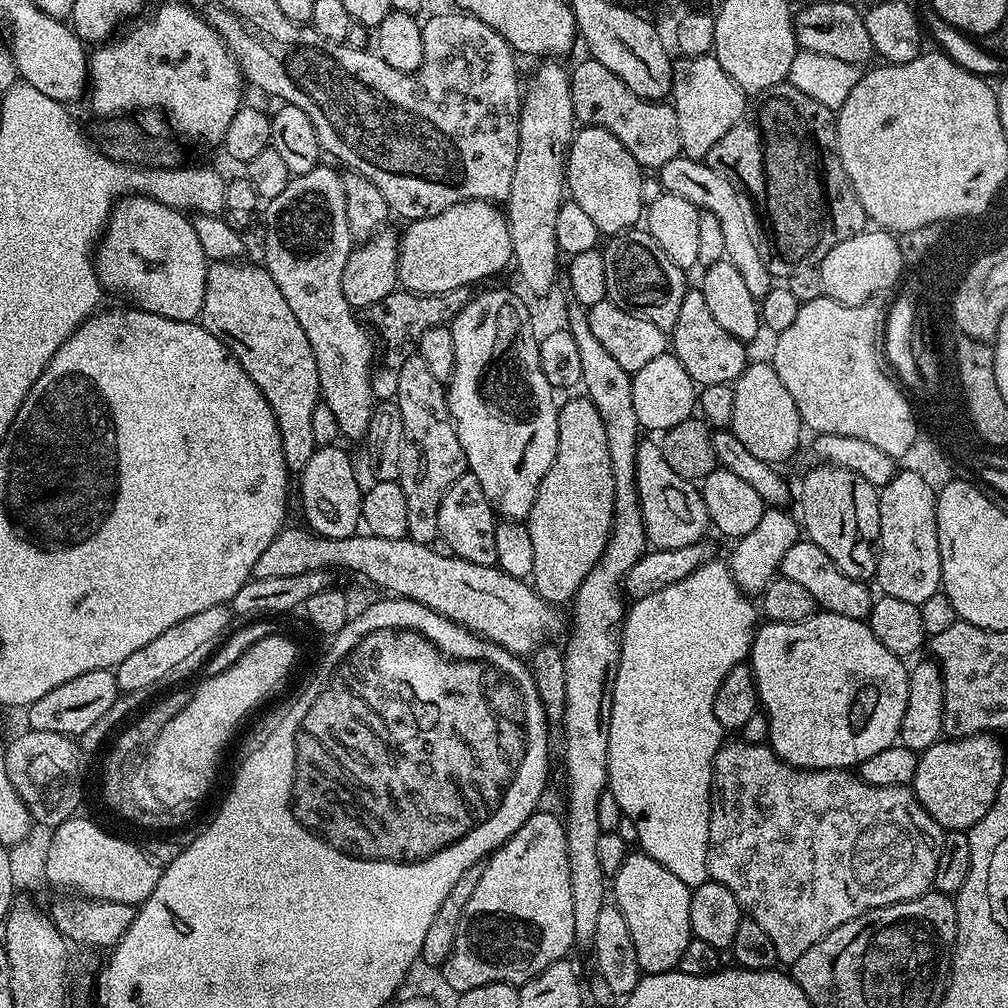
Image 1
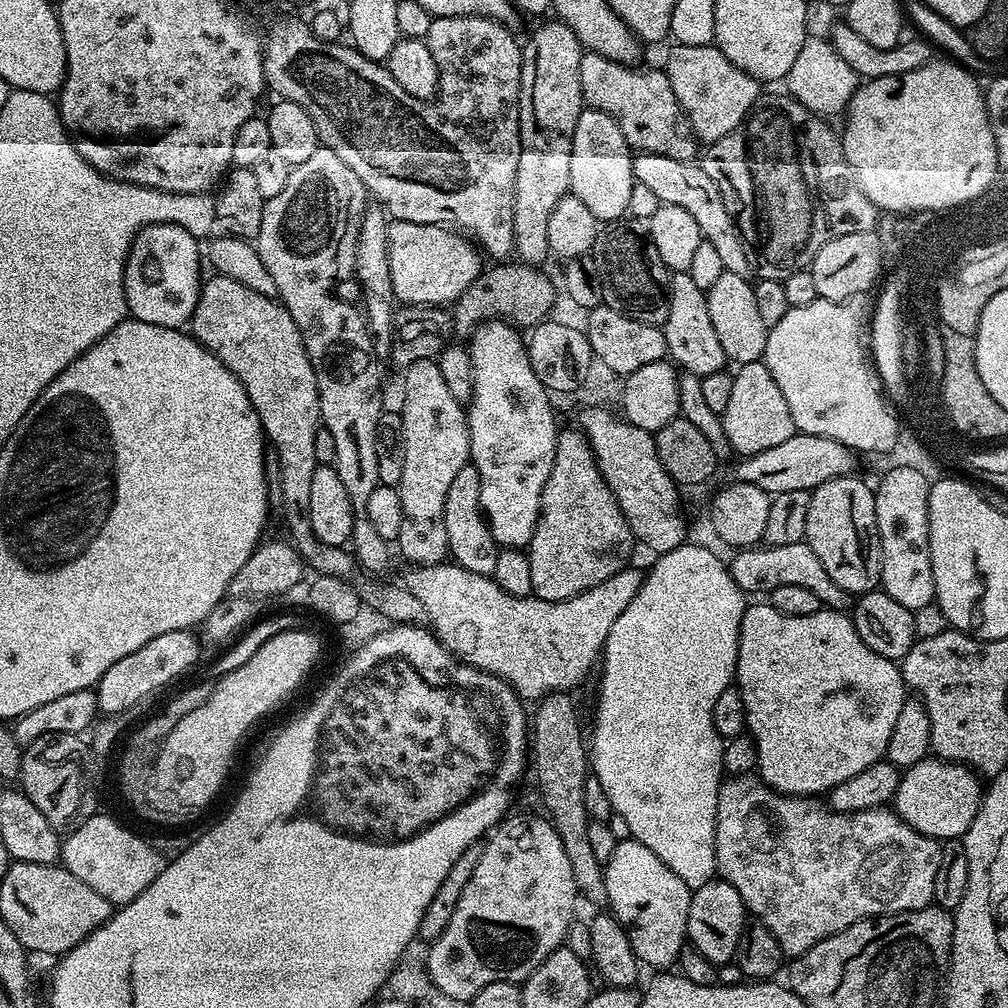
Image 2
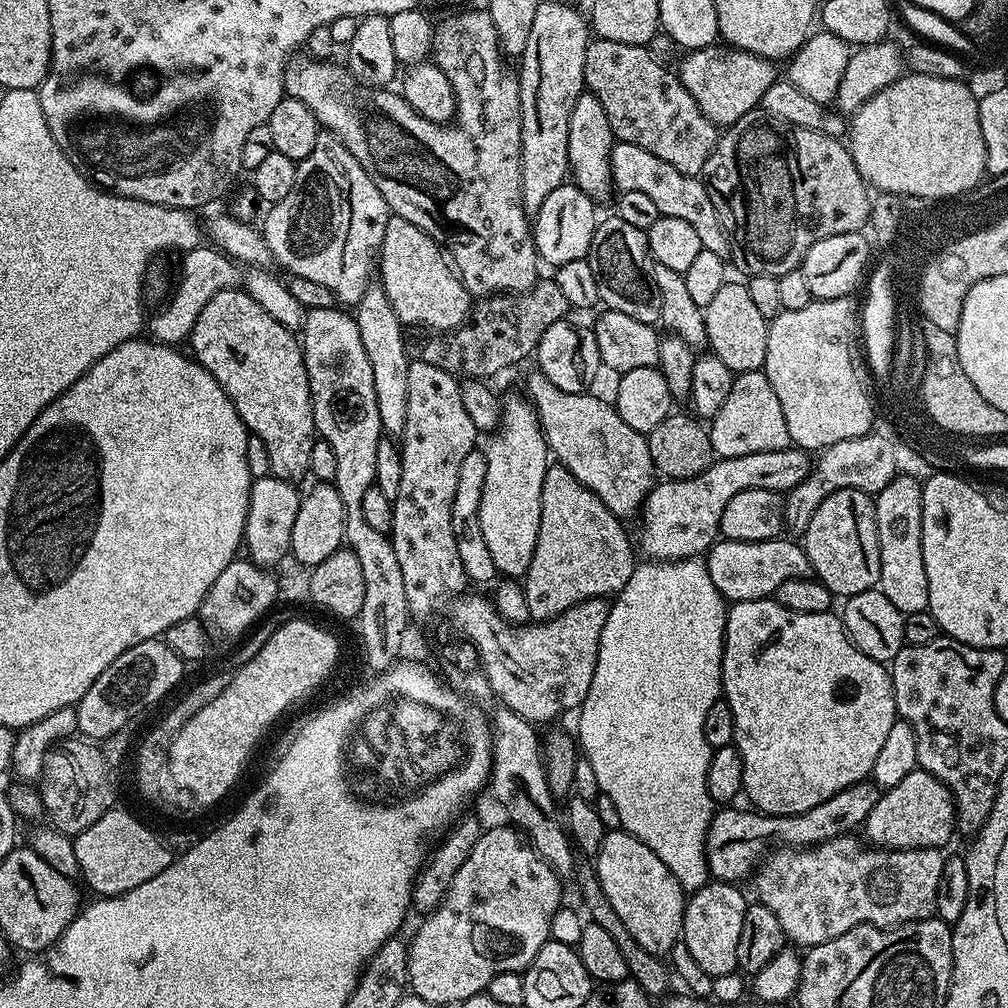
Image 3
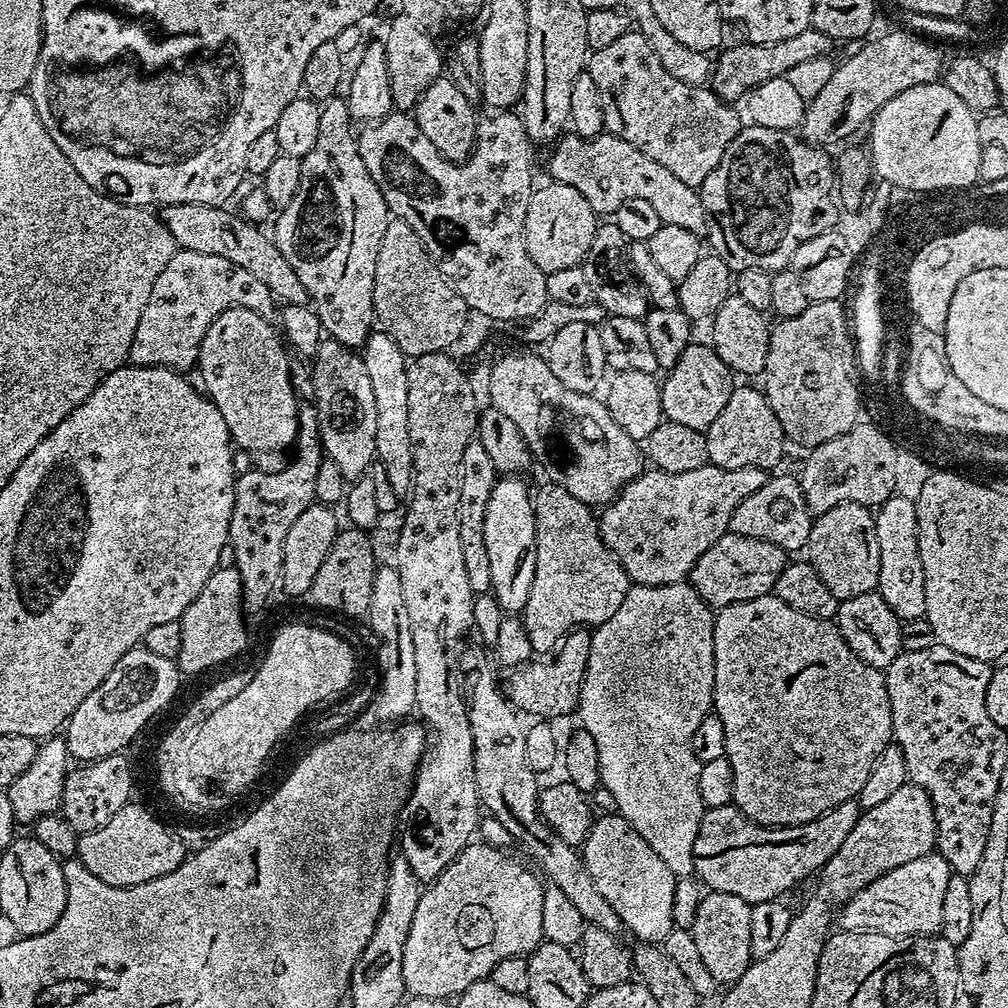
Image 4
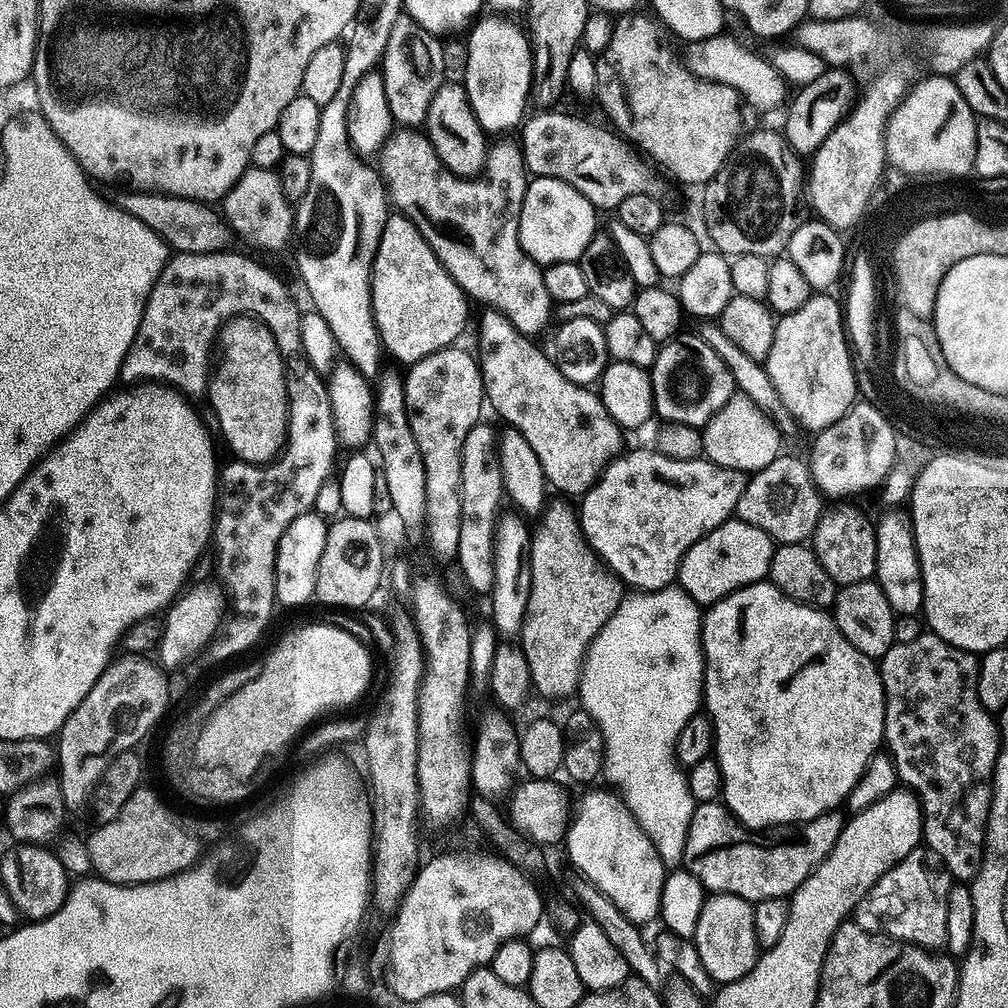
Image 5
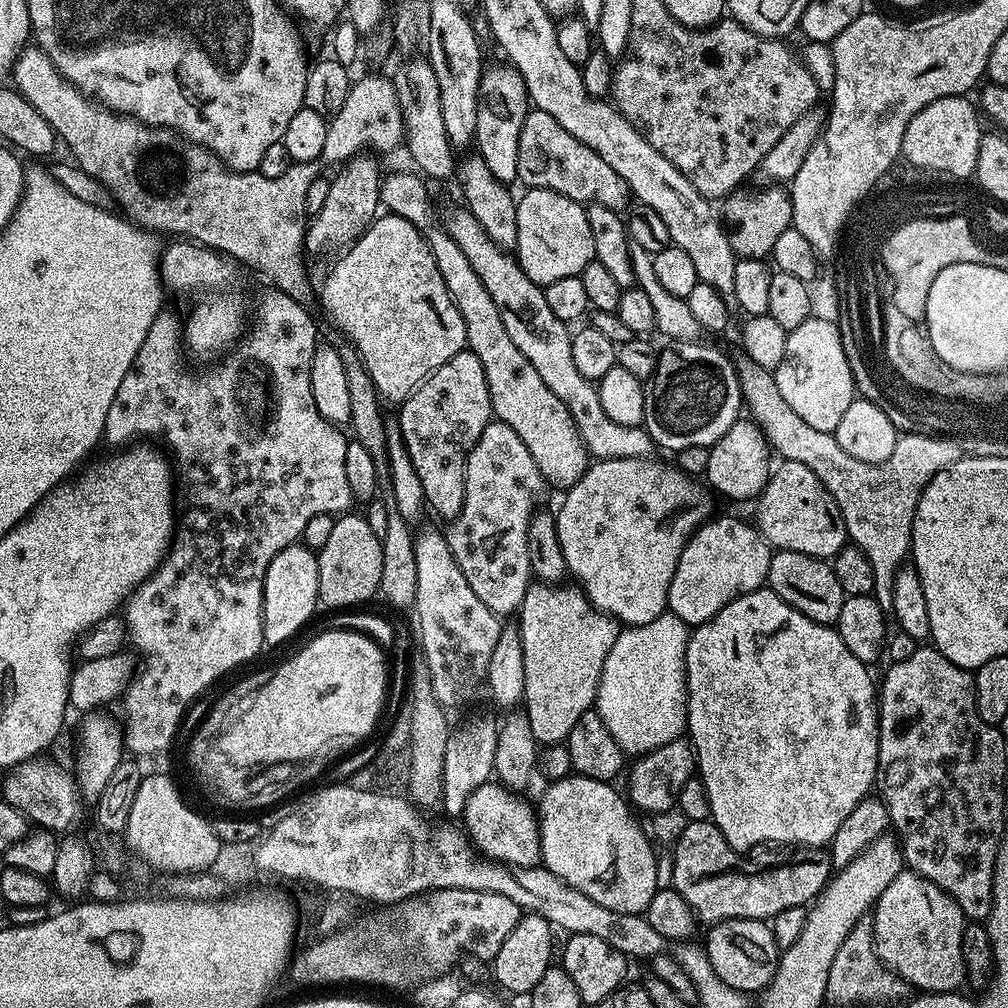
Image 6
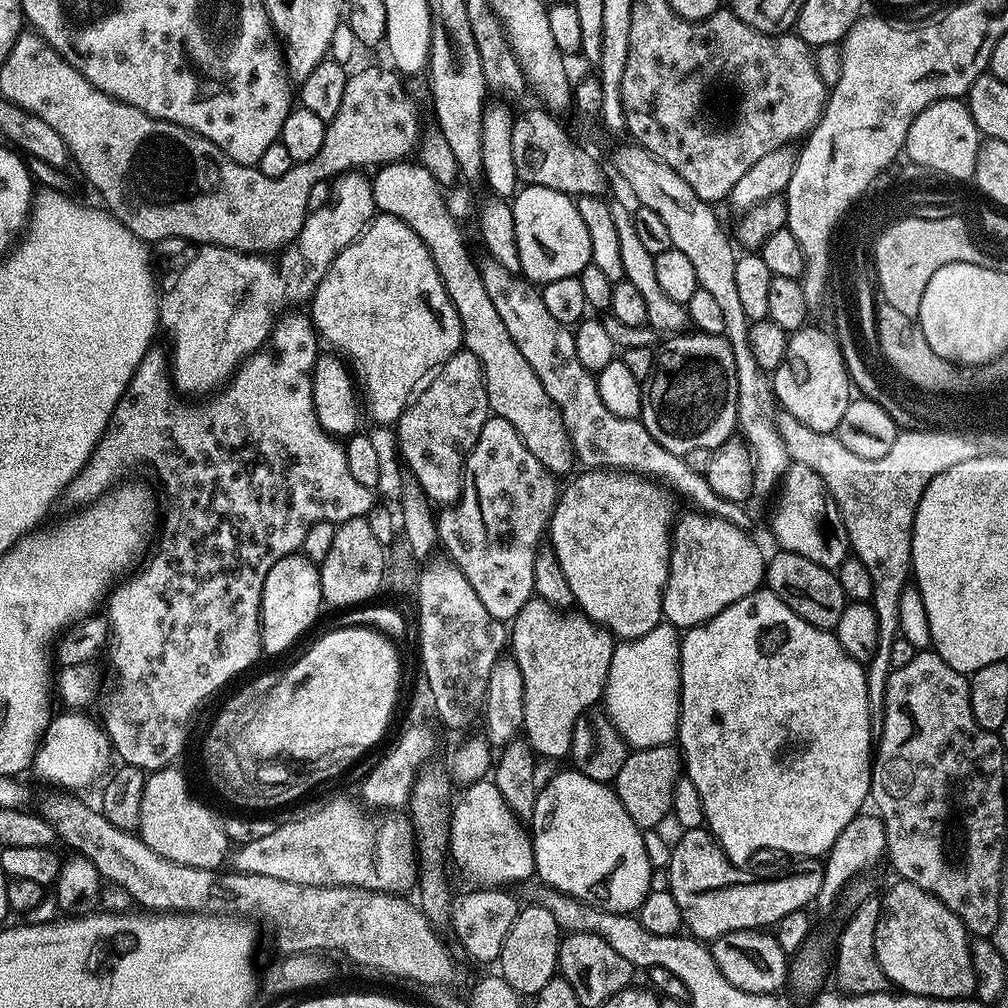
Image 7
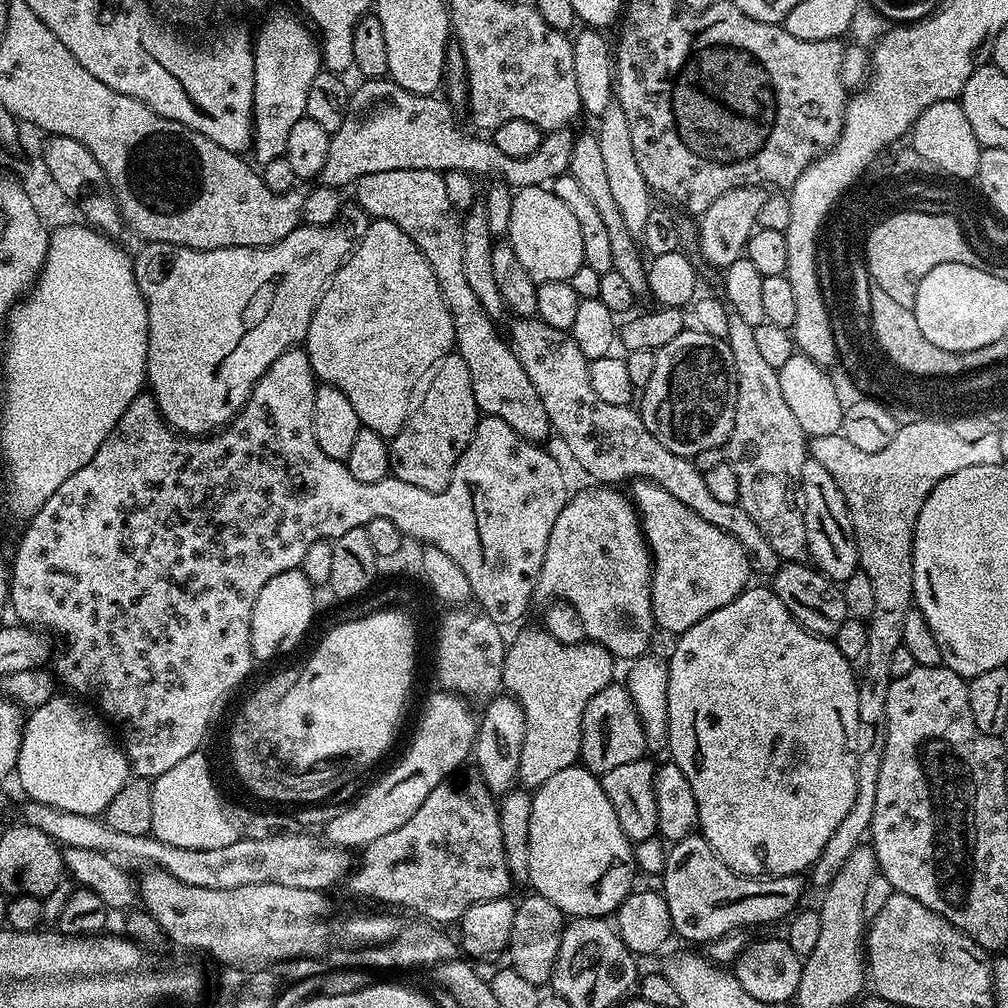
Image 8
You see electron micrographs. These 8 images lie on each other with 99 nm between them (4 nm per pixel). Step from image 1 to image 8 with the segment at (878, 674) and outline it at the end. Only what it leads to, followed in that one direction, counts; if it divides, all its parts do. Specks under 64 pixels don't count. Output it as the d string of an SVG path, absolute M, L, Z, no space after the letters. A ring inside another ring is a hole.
M749 586L734 602L722 606L722 610L714 610L706 618L702 618L690 630L679 633L676 649L668 662L668 742L671 763L686 774L686 782L690 782L690 790L694 790L694 802L698 802L699 831L715 851L716 857L732 872L740 876L759 877L765 872L770 876L794 876L811 869L816 859L824 853L826 842L838 830L842 818L854 806L856 793L856 771L858 770L858 676L852 673L853 661L847 660L838 650L838 646L828 638L816 636L808 632L778 602L771 587L755 588Z

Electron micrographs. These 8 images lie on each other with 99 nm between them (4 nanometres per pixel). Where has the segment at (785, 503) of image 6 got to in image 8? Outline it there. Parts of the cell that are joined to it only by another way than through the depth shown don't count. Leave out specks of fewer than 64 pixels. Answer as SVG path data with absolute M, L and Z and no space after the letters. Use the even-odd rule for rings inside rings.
M808 458L802 466L802 494L804 495L804 517L806 518L806 542L811 563L824 575L837 582L850 578L860 567L860 555L852 529L852 519L838 490L838 482L830 478L830 470L822 462Z

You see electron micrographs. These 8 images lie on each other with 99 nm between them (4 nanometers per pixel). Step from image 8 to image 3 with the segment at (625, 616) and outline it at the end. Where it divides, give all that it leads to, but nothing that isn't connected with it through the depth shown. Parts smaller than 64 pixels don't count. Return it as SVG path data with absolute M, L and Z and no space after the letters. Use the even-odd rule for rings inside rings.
M795 446L762 454L713 459L704 472L689 480L661 479L645 498L640 520L638 548L645 557L658 560L690 560L707 553L716 543L722 522L722 510L734 494L742 490L774 490L786 494L811 472L813 461L807 451Z

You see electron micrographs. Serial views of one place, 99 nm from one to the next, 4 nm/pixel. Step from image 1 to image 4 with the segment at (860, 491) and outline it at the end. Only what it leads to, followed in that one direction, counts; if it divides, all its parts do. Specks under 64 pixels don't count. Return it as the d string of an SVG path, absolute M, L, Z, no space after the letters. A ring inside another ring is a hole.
M842 502L830 510L819 513L812 521L806 549L808 563L818 570L818 578L826 582L836 601L854 598L854 594L866 594L878 589L878 534L876 517L867 504Z

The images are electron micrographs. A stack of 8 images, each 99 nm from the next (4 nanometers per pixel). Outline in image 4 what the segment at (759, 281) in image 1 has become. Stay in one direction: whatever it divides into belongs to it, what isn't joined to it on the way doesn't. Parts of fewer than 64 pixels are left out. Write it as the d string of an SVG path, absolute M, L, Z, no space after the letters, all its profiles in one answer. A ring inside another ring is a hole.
M565 134L551 145L548 156L548 172L558 184L569 184L590 202L590 206L601 217L611 217L630 198L646 198L658 213L661 224L682 226L695 236L703 237L708 230L708 215L702 206L702 198L697 189L686 186L677 176L670 174L666 166L646 158L638 146L630 146L618 134L601 134L585 138L575 134Z

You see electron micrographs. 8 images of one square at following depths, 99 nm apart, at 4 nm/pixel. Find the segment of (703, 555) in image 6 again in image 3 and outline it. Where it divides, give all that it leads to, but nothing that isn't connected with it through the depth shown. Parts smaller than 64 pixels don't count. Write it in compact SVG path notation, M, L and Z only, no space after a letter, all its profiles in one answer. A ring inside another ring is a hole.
M717 539L706 553L710 582L724 595L725 601L763 600L775 597L778 586L790 578L802 578L812 572L803 547L795 539L725 540Z

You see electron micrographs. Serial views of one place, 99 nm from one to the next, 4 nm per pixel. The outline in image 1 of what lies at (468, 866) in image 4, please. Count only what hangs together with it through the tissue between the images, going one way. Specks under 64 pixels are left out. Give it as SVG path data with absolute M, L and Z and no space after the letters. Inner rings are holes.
M537 810L532 813L530 818L526 818L524 825L506 841L503 848L496 849L491 856L487 857L486 863L480 868L480 881L478 886L474 886L474 895L470 898L470 902L466 902L466 910L462 914L462 922L458 926L458 938L454 938L454 950L442 969L445 981L453 993L459 994L466 990L474 990L474 986L493 984L494 982L515 984L517 986L525 984L530 978L534 978L539 972L546 970L546 966L565 959L569 955L568 951L573 951L576 942L576 935L574 934L574 902L570 898L570 862L566 850L564 822L559 815L555 816L552 812L544 811Z

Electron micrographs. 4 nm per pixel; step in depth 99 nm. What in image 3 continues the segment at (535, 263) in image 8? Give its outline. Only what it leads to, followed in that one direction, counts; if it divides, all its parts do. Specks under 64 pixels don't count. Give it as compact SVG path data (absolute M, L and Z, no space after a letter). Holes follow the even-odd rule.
M565 182L558 190L547 196L546 202L534 214L530 227L532 241L536 243L536 255L551 266L559 266L566 262L578 262L585 259L590 250L590 242L594 238L594 230L598 223L597 205L575 183Z

